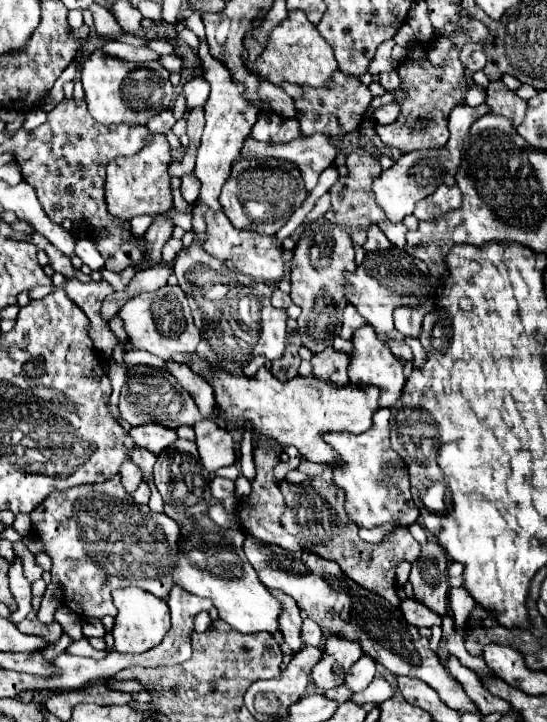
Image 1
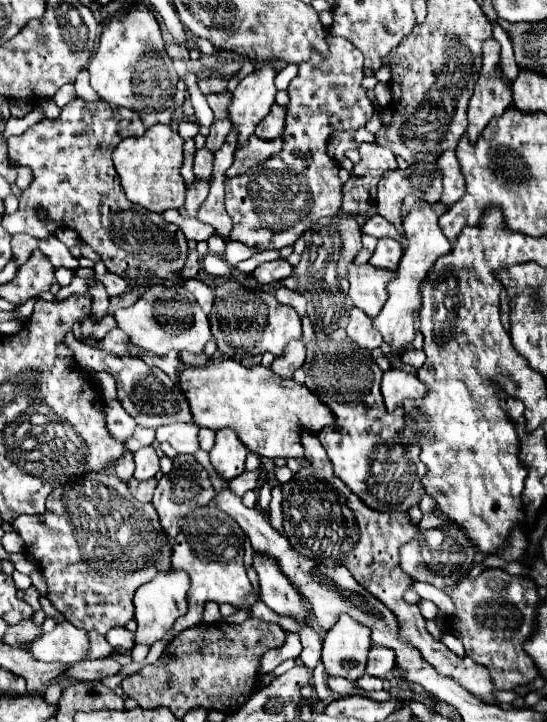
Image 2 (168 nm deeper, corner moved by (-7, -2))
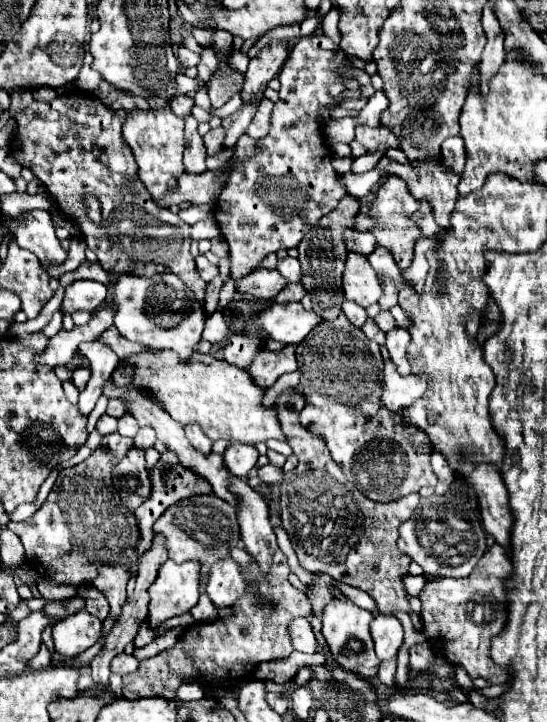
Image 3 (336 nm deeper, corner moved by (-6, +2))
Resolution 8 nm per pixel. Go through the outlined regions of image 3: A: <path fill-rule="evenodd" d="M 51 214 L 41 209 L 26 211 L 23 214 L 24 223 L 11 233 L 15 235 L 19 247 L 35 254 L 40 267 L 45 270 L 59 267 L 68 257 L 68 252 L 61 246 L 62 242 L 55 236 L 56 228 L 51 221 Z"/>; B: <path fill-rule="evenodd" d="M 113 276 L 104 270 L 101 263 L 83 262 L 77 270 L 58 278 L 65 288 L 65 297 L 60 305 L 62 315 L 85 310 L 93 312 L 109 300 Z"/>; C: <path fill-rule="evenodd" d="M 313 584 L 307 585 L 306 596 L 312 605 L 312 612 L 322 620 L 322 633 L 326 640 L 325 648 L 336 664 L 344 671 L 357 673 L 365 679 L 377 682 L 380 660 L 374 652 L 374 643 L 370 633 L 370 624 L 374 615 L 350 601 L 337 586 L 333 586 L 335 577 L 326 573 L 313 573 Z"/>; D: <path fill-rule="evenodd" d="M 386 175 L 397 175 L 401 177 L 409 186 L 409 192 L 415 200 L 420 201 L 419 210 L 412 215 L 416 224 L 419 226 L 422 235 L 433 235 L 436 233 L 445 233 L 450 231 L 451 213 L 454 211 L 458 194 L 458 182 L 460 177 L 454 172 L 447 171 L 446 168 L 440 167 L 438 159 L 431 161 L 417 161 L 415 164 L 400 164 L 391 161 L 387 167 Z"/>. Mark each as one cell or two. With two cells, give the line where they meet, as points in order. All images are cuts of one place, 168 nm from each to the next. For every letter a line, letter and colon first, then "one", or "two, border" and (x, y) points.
A: one
B: two, border (66, 285), (74, 279), (89, 278), (100, 281), (109, 288)
C: two, border (349, 601), (333, 599), (322, 610), (322, 621)
D: two, border (420, 201), (424, 200), (428, 204), (433, 219), (441, 231)

